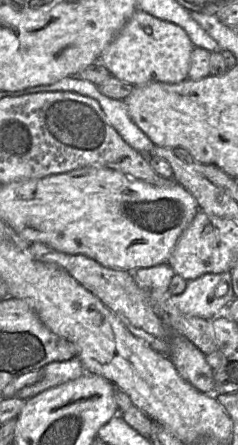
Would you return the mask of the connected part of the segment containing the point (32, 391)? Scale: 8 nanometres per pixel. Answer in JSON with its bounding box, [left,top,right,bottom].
[16,356,85,400]

